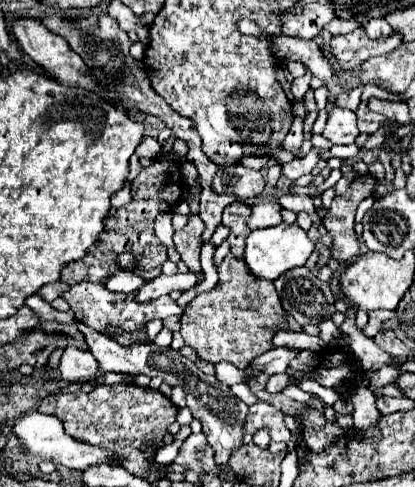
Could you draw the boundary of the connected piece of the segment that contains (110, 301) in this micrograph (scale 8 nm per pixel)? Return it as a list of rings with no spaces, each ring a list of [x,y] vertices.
[[[91,282],[75,284],[63,298],[71,304],[75,320],[87,324],[89,328],[93,328],[93,330],[97,330],[101,334],[111,332],[111,336],[117,334],[117,332],[127,332],[127,334],[141,332],[147,326],[147,322],[151,322],[155,318],[165,320],[171,314],[177,314],[177,316],[183,314],[183,310],[175,304],[175,300],[171,296],[161,296],[161,298],[149,300],[149,302],[137,302],[135,292],[131,292],[131,294],[111,292],[103,284],[91,284]]]

